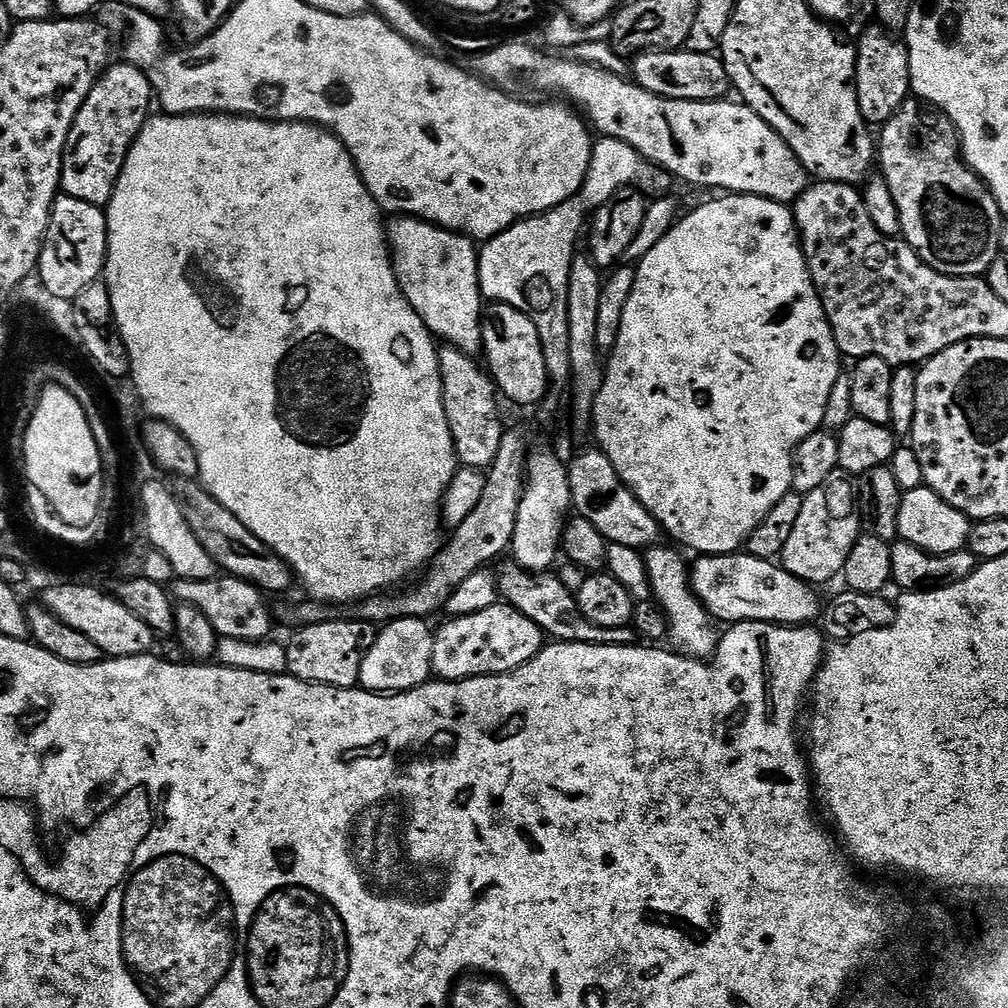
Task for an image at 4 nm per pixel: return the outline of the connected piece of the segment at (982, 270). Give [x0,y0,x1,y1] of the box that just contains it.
[878,98,1006,277]

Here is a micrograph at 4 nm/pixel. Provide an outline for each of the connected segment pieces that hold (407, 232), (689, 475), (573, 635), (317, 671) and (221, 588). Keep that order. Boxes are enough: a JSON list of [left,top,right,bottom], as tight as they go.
[[387,216,482,354],[592,194,842,556],[495,562,638,646],[286,618,378,688],[170,574,272,642]]

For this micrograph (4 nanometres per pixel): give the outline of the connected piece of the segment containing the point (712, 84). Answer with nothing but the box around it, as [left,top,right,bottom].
[631,52,730,102]

